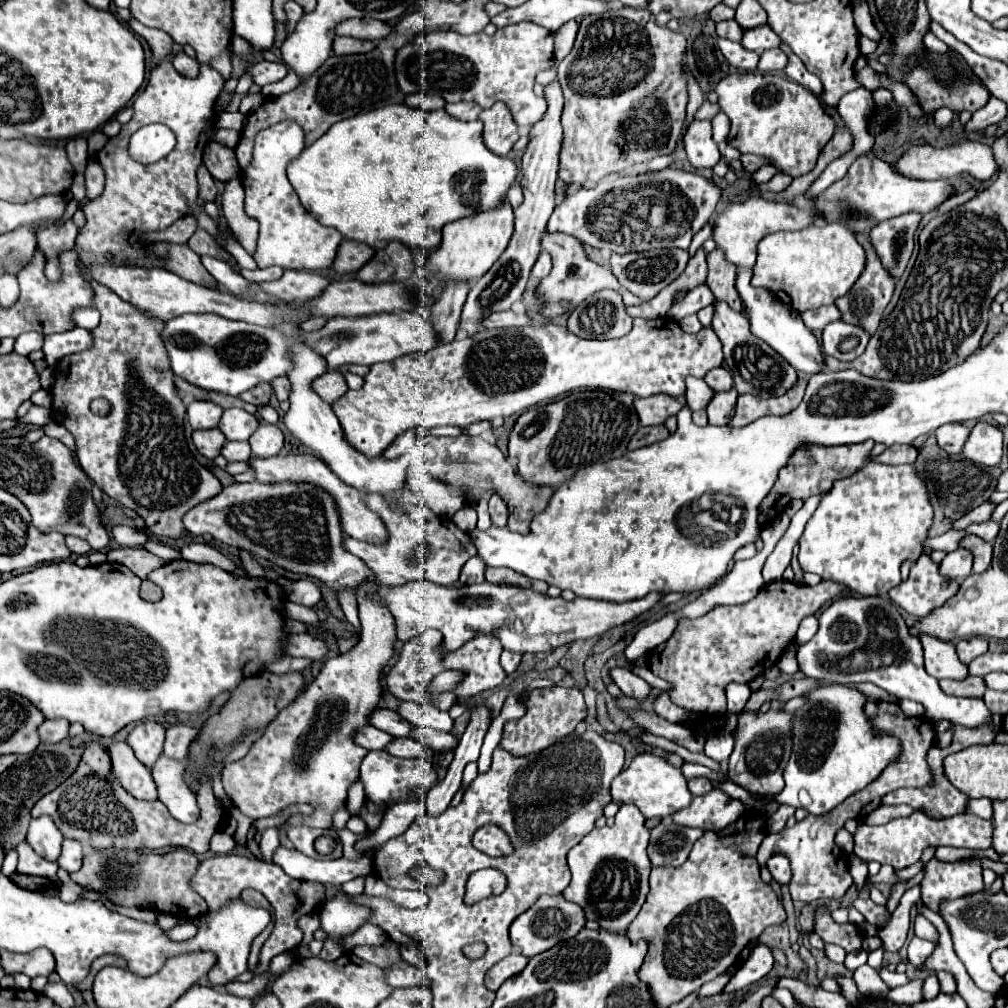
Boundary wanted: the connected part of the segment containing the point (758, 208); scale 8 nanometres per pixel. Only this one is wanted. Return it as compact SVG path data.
M753 196L745 202L739 204L723 204L721 210L717 212L713 220L713 232L711 238L715 240L717 248L725 252L725 258L735 264L737 268L753 268L755 266L755 256L757 256L757 244L761 238L767 234L779 232L779 230L801 230L805 226L811 226L819 220L821 216L815 214L813 208L797 208L795 204L787 202L771 202L761 196Z

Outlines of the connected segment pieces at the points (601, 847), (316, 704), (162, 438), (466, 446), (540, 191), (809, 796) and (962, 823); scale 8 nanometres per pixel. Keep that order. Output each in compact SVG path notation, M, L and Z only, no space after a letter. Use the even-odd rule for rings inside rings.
M623 804L621 810L615 816L615 824L609 828L593 828L567 856L569 868L571 868L571 882L569 886L563 890L563 896L569 902L579 904L585 914L587 920L597 920L605 930L611 932L625 932L627 926L631 924L631 920L637 916L637 912L641 910L645 896L649 892L649 872L651 872L651 860L647 856L647 844L649 844L649 830L645 826L645 818L639 812L639 808L631 806L631 804Z
M371 582L365 584L365 586L359 590L359 620L361 620L361 628L363 628L363 630L361 630L361 640L359 640L359 644L357 644L353 650L349 650L347 654L341 654L341 656L337 656L337 658L329 658L329 660L325 660L323 666L321 666L321 670L319 670L319 674L315 676L315 680L313 680L311 684L307 684L303 692L297 694L297 698L291 702L291 706L287 706L287 708L283 708L283 710L279 712L279 716L267 726L265 734L251 746L249 754L247 754L245 758L241 758L241 760L231 762L231 764L225 766L225 770L223 770L223 786L225 786L227 794L231 794L231 800L235 802L235 806L237 806L243 814L247 814L247 816L251 816L251 818L263 818L263 816L273 816L273 814L281 812L281 810L283 810L285 806L289 806L289 804L305 802L305 804L317 804L319 808L313 810L311 816L303 816L303 814L295 814L295 816L291 816L283 828L287 828L287 826L295 826L295 824L307 824L307 826L313 826L313 828L329 828L329 826L331 826L333 812L335 812L339 806L345 804L345 800L347 800L347 788L359 778L359 766L361 766L361 760L363 760L365 754L367 754L367 750L363 750L361 746L357 746L357 744L353 742L351 734L353 734L357 728L365 726L369 714L377 708L377 704L379 704L379 700L381 700L381 694L383 694L383 692L381 692L381 684L379 684L379 682L381 682L381 668L383 668L383 666L389 662L389 658L393 656L393 644L397 642L397 638L395 638L395 624L393 624L393 618L391 618L391 614L387 612L385 606L381 606L379 602L371 602L371 600L367 598L367 592L371 592L371 590L373 590Z
M93 286L95 288L95 308L101 312L101 322L99 326L93 330L93 348L91 350L85 350L85 352L79 352L79 354L71 354L71 356L65 356L57 366L55 366L55 386L51 388L51 394L53 394L53 414L55 414L55 420L59 424L63 424L73 436L75 436L75 442L77 442L77 450L79 450L79 462L83 466L83 470L97 482L97 486L113 500L121 502L123 506L135 510L147 524L147 530L155 536L167 536L167 538L183 538L187 534L185 526L183 526L183 514L191 508L195 508L199 502L205 502L213 496L217 496L221 492L221 484L219 480L207 470L203 468L195 458L193 454L187 450L187 442L185 442L185 434L183 434L183 420L185 420L185 404L183 400L179 398L177 394L177 388L173 384L173 374L169 370L169 360L167 360L167 352L163 350L163 342L161 342L161 330L163 330L163 322L159 320L149 320L145 318L137 308L133 308L131 304L127 302L119 302L119 298L103 288L103 286ZM95 398L107 398L111 402L111 412L109 416L97 416L89 410L89 402L95 400Z
M433 436L433 476L437 474L439 480L451 484L451 486L465 486L471 490L471 494L483 494L485 490L499 492L505 504L509 506L509 528L513 532L527 534L529 524L535 514L543 512L549 498L553 496L553 488L549 486L531 486L529 482L523 482L519 474L509 466L501 450L489 442L485 442L481 436Z
M551 82L543 90L545 100L547 100L547 112L545 116L535 122L529 130L529 144L525 148L523 160L521 160L521 188L525 194L525 200L519 208L515 208L515 232L513 238L507 246L507 250L499 256L499 260L483 274L479 280L473 282L467 302L463 306L461 314L461 324L459 330L461 334L473 336L479 330L479 320L491 312L499 310L509 310L515 300L519 300L525 292L529 272L539 256L541 250L541 234L543 228L547 226L547 218L551 216L551 210L555 208L555 180L559 172L559 150L563 144L563 126L561 126L561 112L563 112L563 94L559 82Z
M831 684L819 686L803 696L807 702L795 710L791 722L793 754L783 772L785 788L773 800L821 816L839 806L853 792L869 786L887 764L899 760L901 742L893 734L879 732L869 724L863 710L867 696L857 688Z
M913 812L907 818L897 818L891 820L889 824L883 826L867 826L859 824L857 828L857 842L855 842L855 854L863 862L869 864L869 874L875 876L881 864L889 864L895 870L903 870L911 864L915 864L921 858L923 848L927 846L955 846L955 848L971 848L971 850L985 850L991 846L991 832L993 824L991 820L983 820L979 816L969 816L969 814L957 814L947 820L929 820L927 816Z

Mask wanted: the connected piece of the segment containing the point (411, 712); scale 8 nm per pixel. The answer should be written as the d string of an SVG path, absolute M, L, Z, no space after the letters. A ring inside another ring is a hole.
M403 702L397 708L399 716L405 718L407 722L415 724L415 726L427 726L427 728L435 728L435 730L443 730L449 732L453 726L453 720L447 712L437 710L435 706L423 706L417 702Z

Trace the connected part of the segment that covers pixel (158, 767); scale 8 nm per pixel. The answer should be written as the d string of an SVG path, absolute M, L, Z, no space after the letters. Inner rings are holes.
M161 754L153 764L153 780L157 784L159 800L169 808L171 816L179 822L193 824L199 818L195 792L185 780L187 764Z

